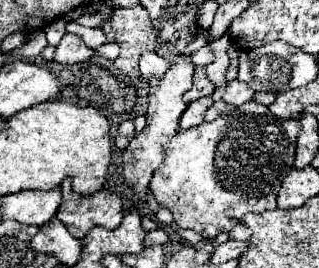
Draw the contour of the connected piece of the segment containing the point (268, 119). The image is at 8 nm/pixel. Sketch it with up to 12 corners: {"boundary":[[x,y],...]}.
{"boundary":[[251,100],[177,132],[149,188],[213,238],[277,208],[299,120]]}

